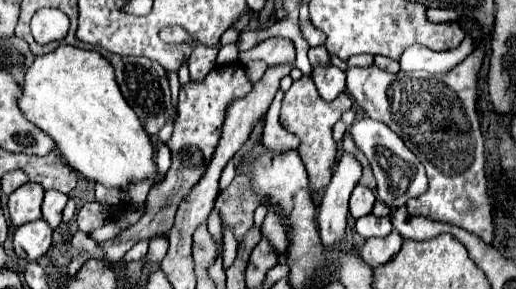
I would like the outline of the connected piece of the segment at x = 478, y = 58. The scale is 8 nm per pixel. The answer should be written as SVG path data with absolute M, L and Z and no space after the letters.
M478 47L446 75L434 75L426 71L400 71L394 75L378 69L376 65L368 69L350 67L346 71L346 89L354 103L370 119L382 121L394 133L398 133L398 137L426 167L428 189L406 203L408 213L462 227L474 235L480 235L486 245L492 245L492 203L484 177L484 139L476 113L476 83L484 55L486 49Z

